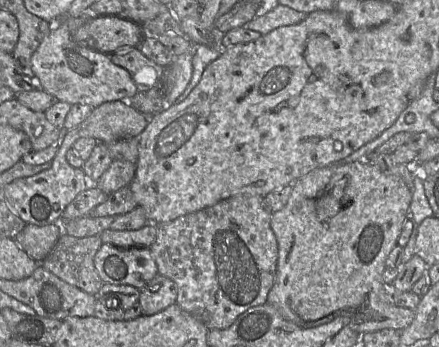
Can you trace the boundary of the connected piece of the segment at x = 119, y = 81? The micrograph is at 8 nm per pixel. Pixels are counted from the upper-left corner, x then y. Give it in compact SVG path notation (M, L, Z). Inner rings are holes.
M66 16L57 22L49 23L51 31L32 54L31 65L35 76L39 79L41 89L52 95L56 101L67 102L70 105L86 104L95 108L105 102L128 101L138 92L135 82L125 68L114 64L111 58L81 47L72 39L66 24Z

